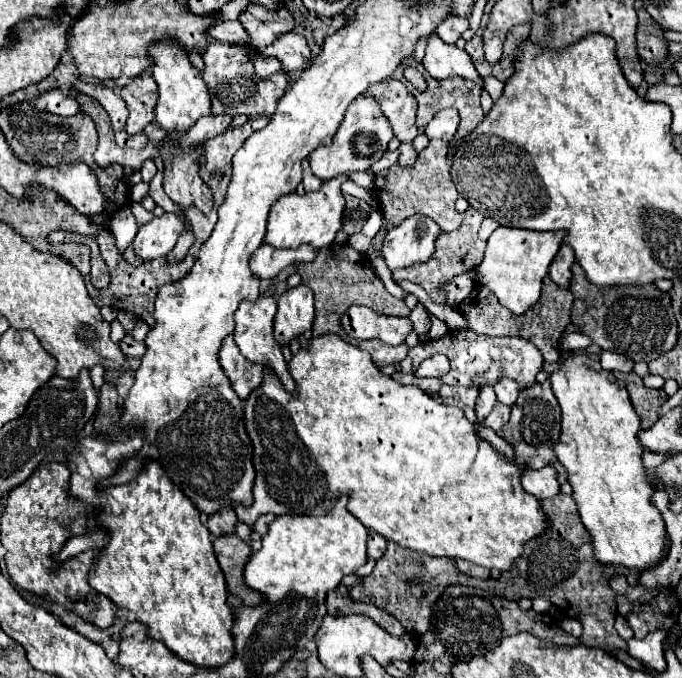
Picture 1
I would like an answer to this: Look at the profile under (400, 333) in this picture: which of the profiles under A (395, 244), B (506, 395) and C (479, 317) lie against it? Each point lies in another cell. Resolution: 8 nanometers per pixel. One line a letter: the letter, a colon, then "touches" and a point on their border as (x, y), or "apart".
A: apart
B: apart
C: apart

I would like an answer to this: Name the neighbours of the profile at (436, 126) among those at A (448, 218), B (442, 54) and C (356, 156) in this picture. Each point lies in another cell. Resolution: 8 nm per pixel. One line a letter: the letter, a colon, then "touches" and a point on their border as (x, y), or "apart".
A: touches (439, 140)
B: apart
C: apart

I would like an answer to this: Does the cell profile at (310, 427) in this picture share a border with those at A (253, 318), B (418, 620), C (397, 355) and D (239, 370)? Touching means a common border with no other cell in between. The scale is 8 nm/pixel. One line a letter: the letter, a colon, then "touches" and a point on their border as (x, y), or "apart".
A: touches (280, 378)
B: touches (419, 551)
C: touches (370, 356)
D: touches (257, 386)

